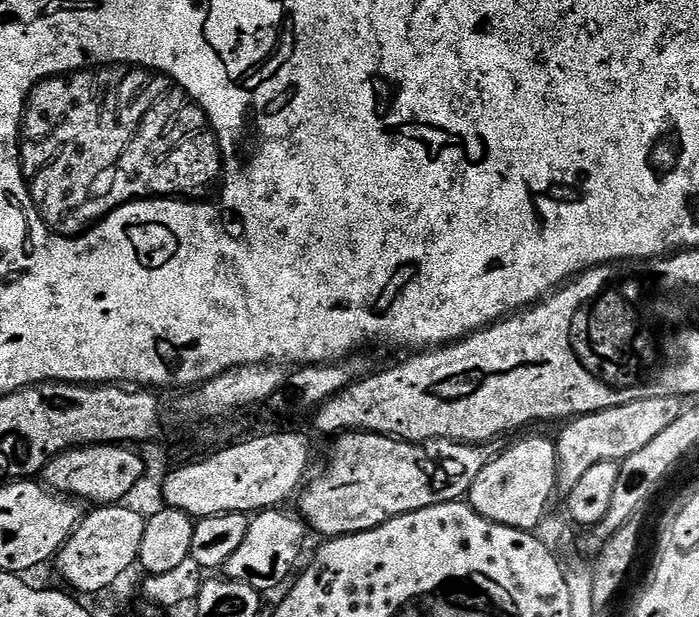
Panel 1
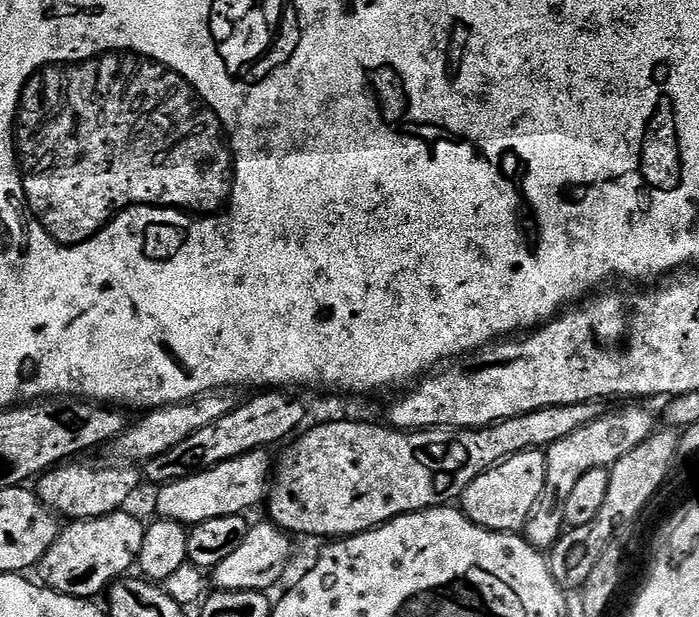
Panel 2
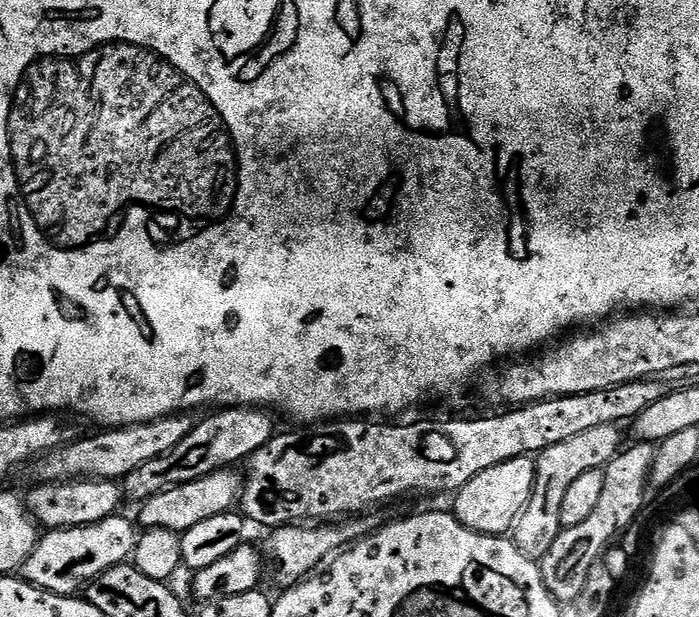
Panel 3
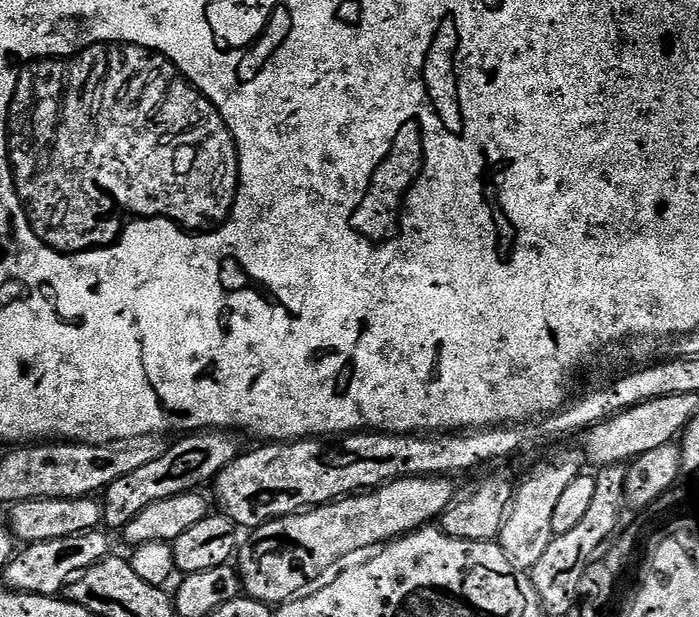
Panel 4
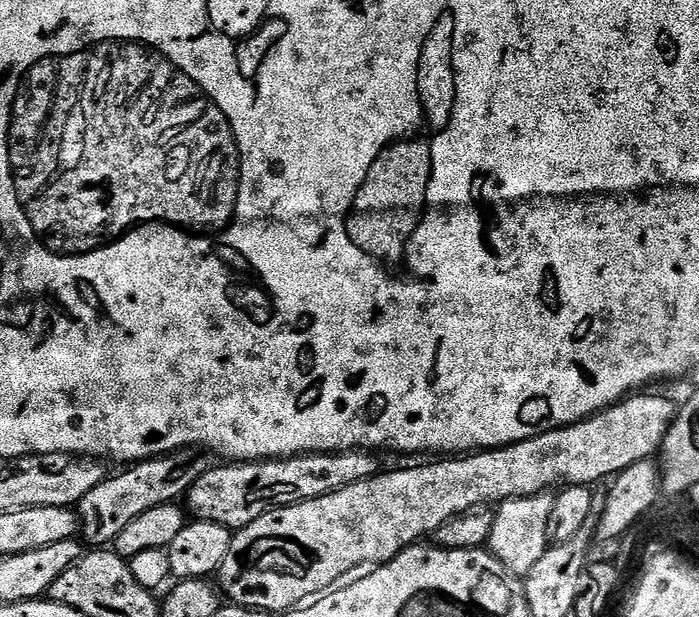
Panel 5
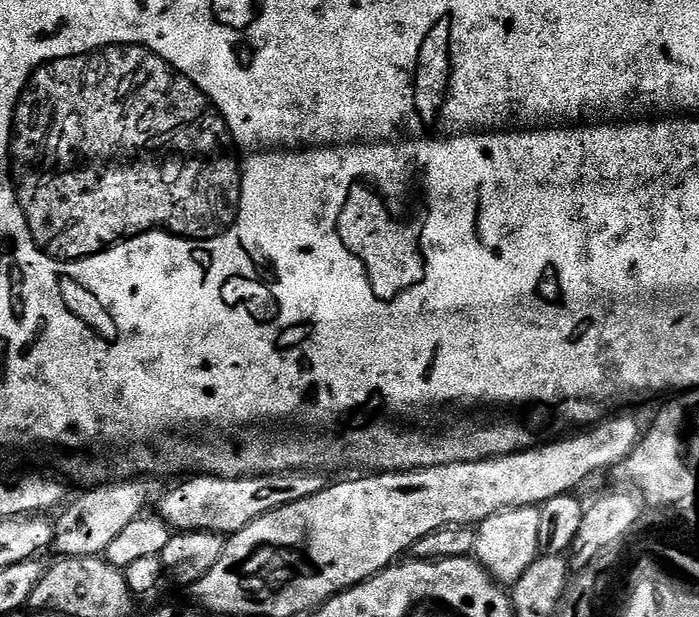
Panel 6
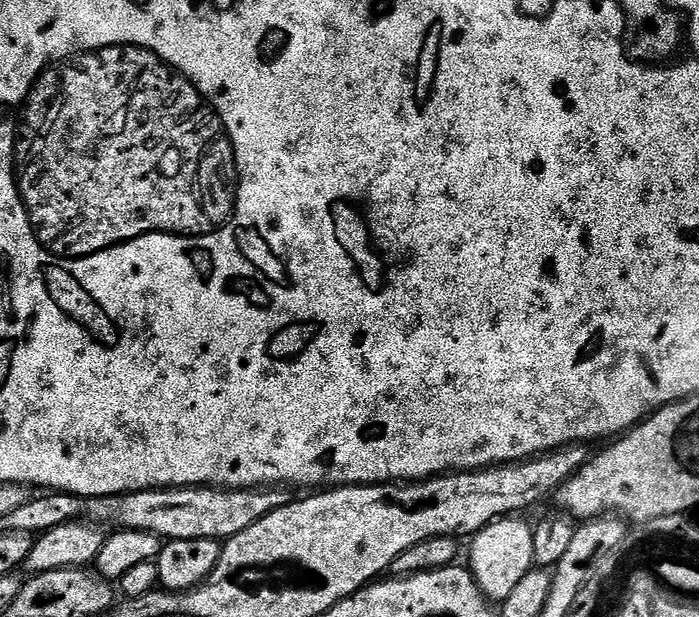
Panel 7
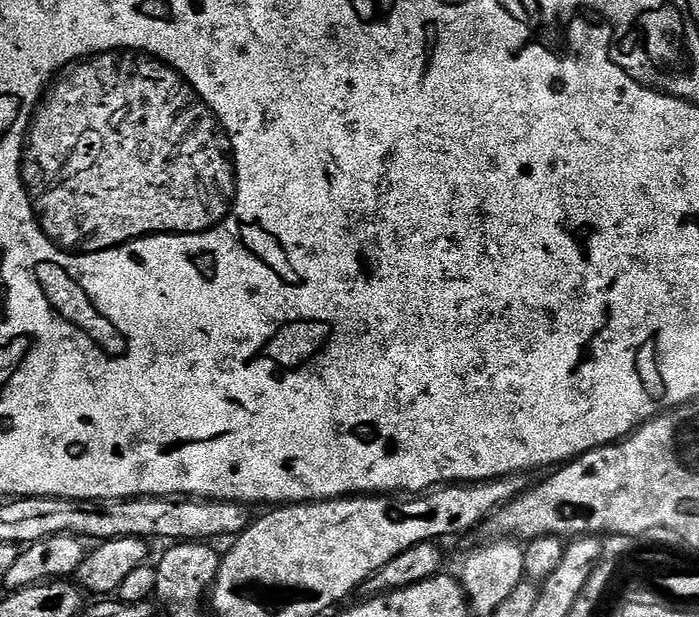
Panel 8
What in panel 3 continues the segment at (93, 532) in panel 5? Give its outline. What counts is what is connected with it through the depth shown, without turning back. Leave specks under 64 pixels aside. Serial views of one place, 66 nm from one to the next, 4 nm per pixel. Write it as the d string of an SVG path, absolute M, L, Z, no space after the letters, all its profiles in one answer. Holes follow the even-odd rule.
M224 408L217 416L208 416L197 423L170 454L162 454L158 458L150 458L138 466L122 481L122 492L135 502L143 502L154 494L162 494L162 490L170 490L174 486L182 486L186 482L194 482L198 478L206 478L212 472L231 469L236 463L247 461L258 450L267 448L278 427L272 421L273 413L264 408Z

